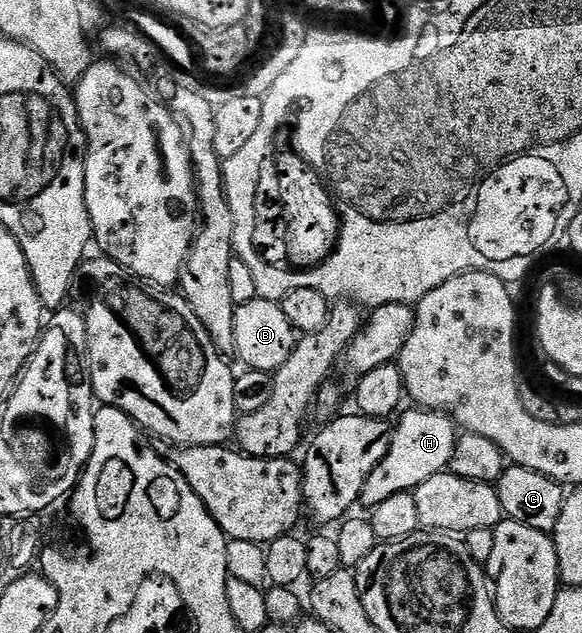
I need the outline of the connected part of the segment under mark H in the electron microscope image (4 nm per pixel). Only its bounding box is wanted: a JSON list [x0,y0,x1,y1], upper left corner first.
[360,408,459,508]

